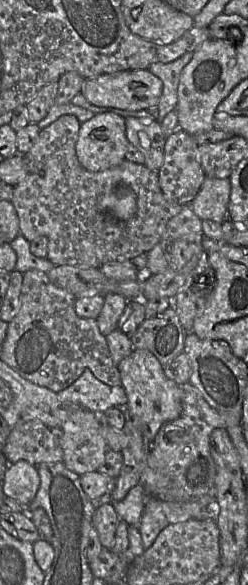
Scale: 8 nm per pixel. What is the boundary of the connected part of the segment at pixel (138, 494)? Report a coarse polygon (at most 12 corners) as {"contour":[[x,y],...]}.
{"contour":[[142,485],[121,501],[107,491],[96,504],[111,503],[128,526],[139,530],[149,496]]}

